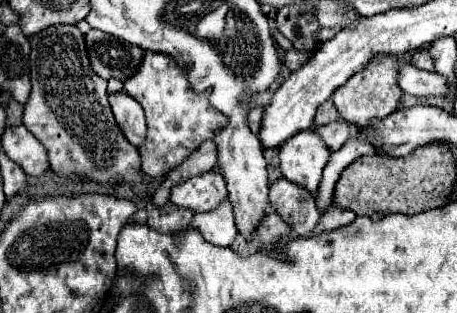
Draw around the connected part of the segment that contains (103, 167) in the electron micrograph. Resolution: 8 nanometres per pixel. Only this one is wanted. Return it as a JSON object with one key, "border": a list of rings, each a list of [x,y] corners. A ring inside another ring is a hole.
{"border":[[[59,24],[33,34],[29,42],[31,94],[25,102],[23,124],[45,146],[51,170],[61,176],[83,176],[99,184],[129,182],[135,184],[135,192],[149,196],[151,192],[139,174],[139,152],[127,142],[111,114],[107,80],[91,68],[85,34],[73,24]]]}

